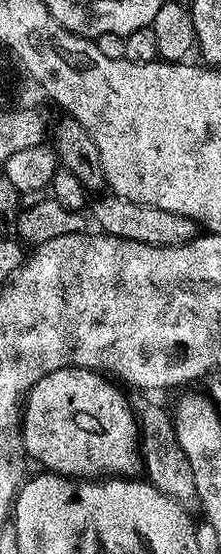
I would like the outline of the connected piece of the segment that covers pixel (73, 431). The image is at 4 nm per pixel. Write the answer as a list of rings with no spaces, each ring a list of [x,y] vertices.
[[[75,364],[44,376],[25,395],[24,409],[20,414],[22,447],[33,461],[35,458],[42,465],[39,467],[43,471],[75,480],[134,480],[143,473],[138,419],[133,405],[109,381],[111,379],[99,371]]]

